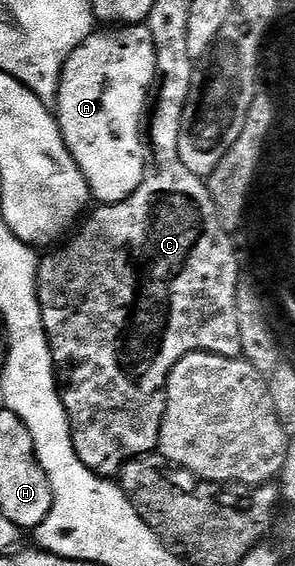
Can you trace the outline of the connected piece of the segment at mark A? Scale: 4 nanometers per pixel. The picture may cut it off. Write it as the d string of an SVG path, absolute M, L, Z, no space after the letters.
M143 25L115 27L112 30L112 33L100 32L92 36L75 53L74 64L64 70L63 84L59 86L57 98L57 118L68 149L88 181L92 198L104 206L119 207L136 196L149 177L149 145L145 140L145 122L149 117L149 102L159 77L159 47L155 44L150 28Z

